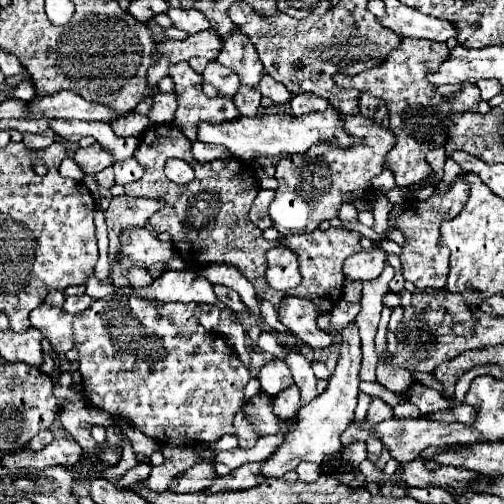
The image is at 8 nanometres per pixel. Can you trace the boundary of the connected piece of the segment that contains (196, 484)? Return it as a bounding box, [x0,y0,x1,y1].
[170,462,216,492]

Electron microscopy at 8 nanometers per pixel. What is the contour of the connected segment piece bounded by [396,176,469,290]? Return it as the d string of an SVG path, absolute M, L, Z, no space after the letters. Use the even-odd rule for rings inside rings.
M458 176L448 192L438 192L434 190L434 194L426 200L413 200L406 202L402 207L401 214L396 216L396 228L406 236L408 246L405 246L400 255L402 263L402 272L404 278L414 282L416 288L434 288L434 290L442 290L446 284L446 274L448 274L448 262L450 262L450 252L444 250L442 240L440 240L441 223L456 217L468 198L469 185L462 176Z

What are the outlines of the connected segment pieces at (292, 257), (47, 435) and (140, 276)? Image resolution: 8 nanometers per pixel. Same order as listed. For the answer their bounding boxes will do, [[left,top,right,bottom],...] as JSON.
[[266,247,300,290],[28,430,54,452],[126,264,154,288]]

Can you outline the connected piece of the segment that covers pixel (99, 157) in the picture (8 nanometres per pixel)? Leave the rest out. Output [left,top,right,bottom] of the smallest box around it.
[74,142,112,174]

